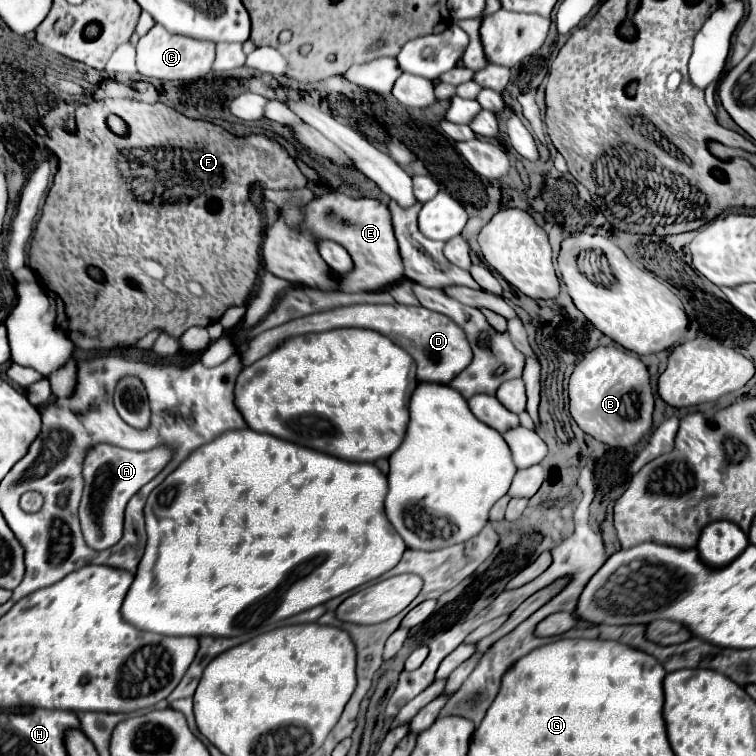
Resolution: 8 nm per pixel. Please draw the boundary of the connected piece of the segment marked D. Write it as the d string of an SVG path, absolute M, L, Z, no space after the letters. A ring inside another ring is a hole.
M349 305L349 307L337 307L331 311L323 313L313 313L307 317L293 319L289 323L283 323L275 329L269 329L261 335L257 335L251 343L249 349L241 355L243 365L251 365L259 361L261 357L269 355L273 349L277 349L283 341L295 337L295 335L305 335L305 333L317 333L317 331L329 331L337 327L363 327L377 331L385 337L389 337L395 345L405 349L417 363L417 379L419 381L431 381L431 383L443 383L447 385L451 379L455 379L469 363L471 363L471 347L467 343L467 337L461 327L457 327L449 317L429 311L425 307L411 307L411 305Z

